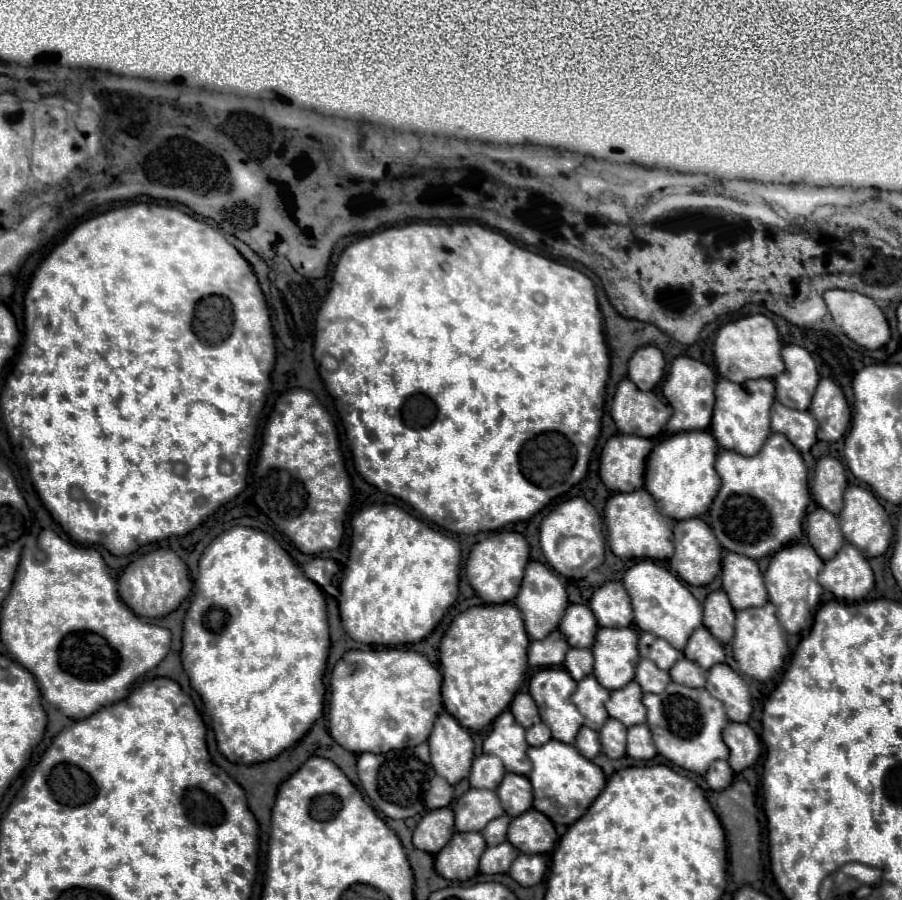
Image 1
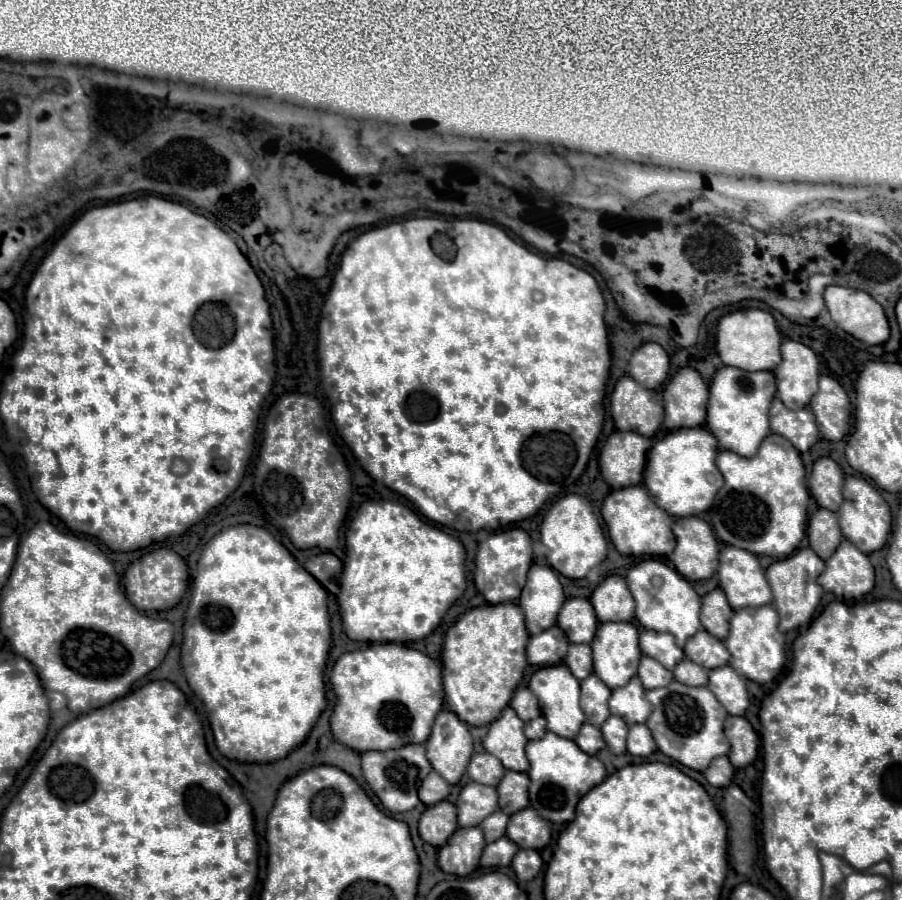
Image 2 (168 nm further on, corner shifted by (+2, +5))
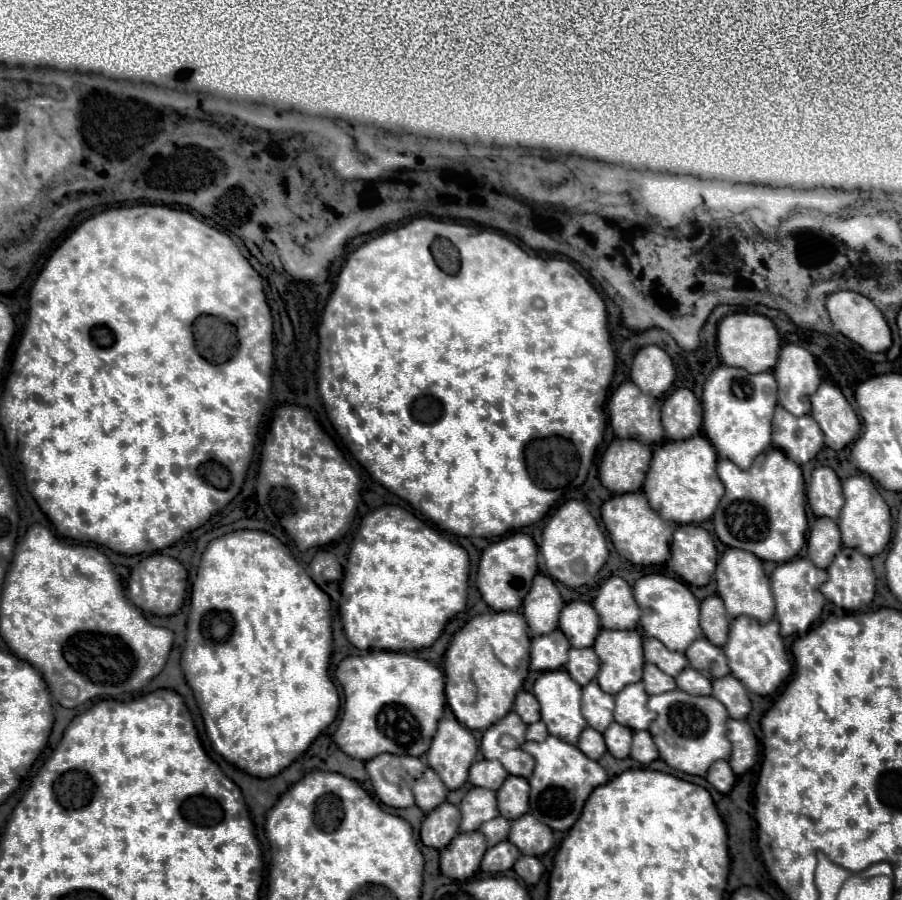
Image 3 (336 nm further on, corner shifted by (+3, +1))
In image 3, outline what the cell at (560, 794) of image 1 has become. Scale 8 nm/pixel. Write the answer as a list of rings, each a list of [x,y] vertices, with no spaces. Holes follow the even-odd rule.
[[[548,735],[542,743],[528,741],[524,743],[524,749],[536,759],[536,769],[528,779],[532,787],[530,813],[554,831],[568,831],[578,821],[590,793],[608,781],[604,767],[598,761],[590,761],[590,757],[586,757],[576,745],[554,735]]]

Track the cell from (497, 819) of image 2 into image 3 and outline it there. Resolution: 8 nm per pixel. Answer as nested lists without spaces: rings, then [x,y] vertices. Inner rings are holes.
[[[494,817],[494,819],[486,821],[486,825],[482,825],[480,831],[486,835],[486,841],[492,847],[492,845],[496,845],[508,837],[510,821],[506,821],[504,817]]]

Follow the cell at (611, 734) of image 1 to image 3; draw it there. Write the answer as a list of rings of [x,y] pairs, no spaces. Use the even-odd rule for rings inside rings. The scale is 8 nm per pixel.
[[[612,723],[606,733],[606,747],[616,759],[626,759],[630,755],[630,745],[632,745],[632,729],[626,729],[624,725]]]

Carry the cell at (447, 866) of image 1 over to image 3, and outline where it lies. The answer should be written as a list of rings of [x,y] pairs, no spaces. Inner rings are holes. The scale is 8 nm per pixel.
[[[480,831],[458,833],[454,841],[440,851],[440,871],[456,881],[472,879],[486,853],[486,837]]]

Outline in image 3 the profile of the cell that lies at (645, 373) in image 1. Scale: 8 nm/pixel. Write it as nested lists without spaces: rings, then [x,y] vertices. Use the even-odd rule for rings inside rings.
[[[648,345],[636,353],[630,379],[642,389],[642,393],[662,397],[674,383],[676,371],[664,349],[658,345]]]

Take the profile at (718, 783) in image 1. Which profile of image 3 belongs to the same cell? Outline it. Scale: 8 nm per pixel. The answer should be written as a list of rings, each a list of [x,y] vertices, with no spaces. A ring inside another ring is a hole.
[[[716,761],[716,763],[710,767],[710,771],[708,771],[708,775],[706,775],[706,781],[708,781],[716,791],[728,793],[728,791],[732,789],[734,781],[736,781],[736,775],[734,775],[734,771],[730,769],[728,761]]]

